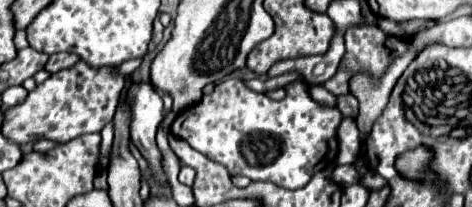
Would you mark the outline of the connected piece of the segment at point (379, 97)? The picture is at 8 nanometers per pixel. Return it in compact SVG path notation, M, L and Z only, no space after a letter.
M405 54L397 58L385 72L385 76L375 79L365 72L356 74L351 78L349 85L351 94L359 100L359 114L357 114L357 128L360 132L360 140L366 140L373 128L373 120L377 120L383 112L383 108L389 102L391 90L399 76L405 72L409 62L415 58L415 54Z

